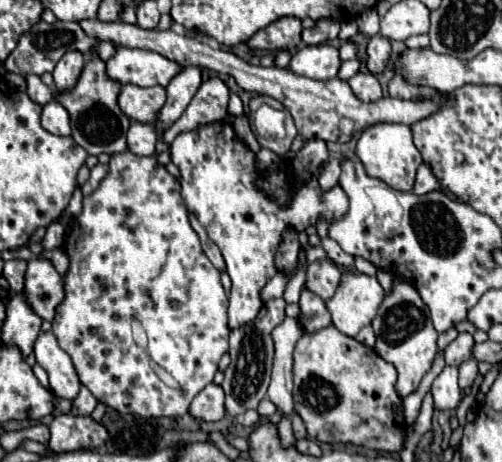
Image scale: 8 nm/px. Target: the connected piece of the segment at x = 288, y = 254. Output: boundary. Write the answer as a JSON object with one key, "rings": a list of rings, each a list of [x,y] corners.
{"rings":[[[288,230],[284,234],[284,240],[276,252],[276,268],[280,272],[292,272],[298,264],[298,252],[300,252],[300,244],[298,244],[298,232]]]}

